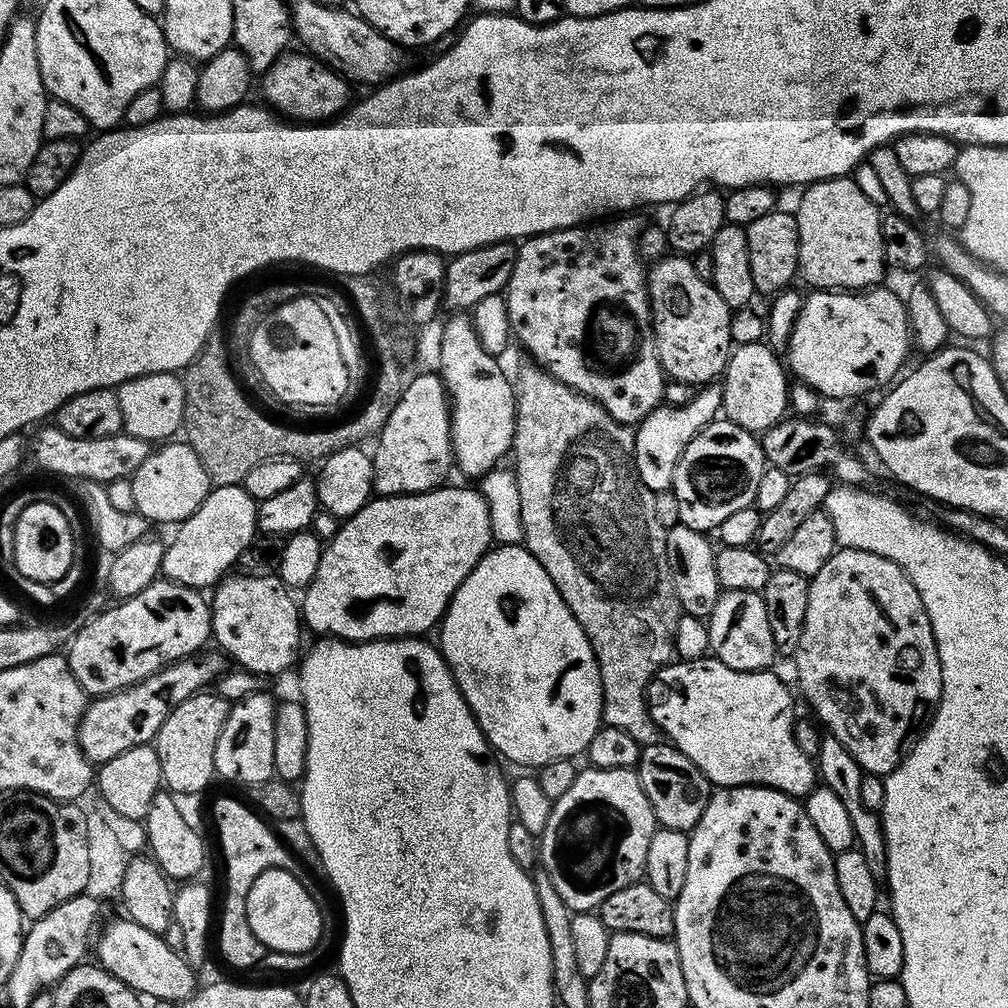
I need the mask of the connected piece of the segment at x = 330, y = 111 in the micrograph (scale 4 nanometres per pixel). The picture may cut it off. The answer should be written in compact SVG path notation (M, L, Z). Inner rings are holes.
M303 51L291 52L279 56L264 69L258 80L259 99L271 111L292 122L324 122L341 115L350 104L349 81L341 73L329 68L324 61Z

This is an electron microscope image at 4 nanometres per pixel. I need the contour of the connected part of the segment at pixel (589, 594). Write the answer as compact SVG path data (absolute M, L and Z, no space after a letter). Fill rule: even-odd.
M528 362L528 365L517 376L514 376L514 391L516 393L516 433L512 439L511 455L516 456L514 471L518 482L518 498L522 498L523 547L528 548L530 554L534 554L534 558L538 558L538 562L542 562L542 570L546 570L546 574L550 574L550 582L554 582L554 586L558 586L558 594L562 594L562 602L566 602L566 606L570 606L570 614L574 614L574 618L578 618L578 622L594 650L600 671L602 698L604 699L603 723L618 726L618 730L626 730L626 734L630 734L630 738L634 738L634 742L638 742L642 746L659 744L662 740L662 733L648 713L646 689L657 670L663 668L673 659L672 629L677 618L681 616L682 609L676 597L672 571L668 565L666 529L662 522L658 522L656 493L649 490L646 482L642 482L636 469L636 434L633 425L618 422L599 402L592 400L589 396L583 396L580 392L574 392L570 386L558 382L558 378L554 378L549 372L545 372L543 368L532 362ZM648 604L668 604L668 609L664 612L665 621L660 617L659 610L651 608Z

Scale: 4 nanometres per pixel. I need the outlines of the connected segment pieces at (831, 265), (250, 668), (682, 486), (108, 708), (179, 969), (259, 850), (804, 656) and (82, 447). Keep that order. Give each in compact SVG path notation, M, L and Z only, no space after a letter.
M851 175L835 176L829 180L817 180L803 189L804 197L794 208L798 222L798 242L800 243L799 275L816 290L863 290L879 285L884 276L884 234L882 232L882 212L862 190L858 190Z
M239 575L225 576L211 593L211 639L214 644L216 640L221 648L219 651L225 657L228 655L233 660L233 665L248 672L276 678L279 672L297 663L296 647L300 644L300 628L302 630L301 609L296 600L292 601L293 593L287 584L281 582L279 575Z
M727 418L713 420L686 446L678 470L674 470L670 491L678 498L680 523L701 530L716 530L730 514L753 507L765 467L764 447L753 433L742 430L742 426Z
M204 655L185 656L183 660L160 668L142 682L131 684L129 688L108 696L95 697L87 705L77 730L77 742L89 763L99 766L134 746L152 744L162 722L170 718L174 706L186 702L186 698L195 692L205 691L221 675L221 657Z
M127 918L121 920L112 920L103 925L102 931L99 933L98 939L94 944L94 956L98 961L99 967L105 968L110 975L118 978L124 985L131 988L133 992L139 994L141 997L149 998L153 1001L158 1000L174 1000L183 1002L196 991L198 981L194 973L193 965L189 964L184 959L179 951L171 949L166 946L163 935L159 932L151 932L146 930L146 926L138 926L138 922Z
M220 796L212 804L212 816L216 819L220 852L224 855L222 884L232 884L232 892L250 894L250 886L254 886L254 878L258 878L258 874L271 868L288 868L294 856L282 843L279 835L273 829L272 832L268 829L269 821L244 800L243 802L232 796Z
M840 548L836 551L830 558L830 562L826 562L826 566L822 566L822 570L818 570L818 574L814 574L809 579L808 589L810 590L810 599L806 602L806 622L802 622L802 638L798 638L794 657L800 688L804 691L809 706L816 711L817 717L815 716L815 719L827 729L830 735L838 738L838 742L842 742L842 746L846 746L846 750L850 750L854 762L858 762L861 770L869 776L885 777L900 764L902 753L906 748L904 739L908 739L908 742L920 739L920 733L932 721L932 715L936 713L936 708L940 705L942 698L942 666L938 658L934 630L930 626L930 618L926 614L926 606L922 606L922 598L918 594L918 590L914 590L914 582L910 582L908 575L890 558L882 558L873 552L854 550L853 548Z
M55 426L44 428L36 436L36 441L31 441L30 456L36 459L36 464L40 468L45 468L48 472L53 472L56 476L69 476L72 480L93 480L91 483L96 486L106 486L115 480L131 478L146 462L146 458L151 454L153 445L142 438L134 438L127 434L118 436L107 436L106 438L74 438L70 434L62 434L62 430Z

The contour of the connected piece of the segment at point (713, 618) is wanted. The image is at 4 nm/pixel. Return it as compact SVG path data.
M746 590L721 591L712 615L707 617L708 633L710 634L710 652L730 670L735 672L762 672L773 667L772 660L777 659L774 637L770 634L770 621L766 618L766 606L763 595L759 592Z

